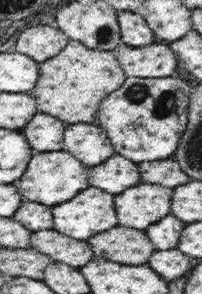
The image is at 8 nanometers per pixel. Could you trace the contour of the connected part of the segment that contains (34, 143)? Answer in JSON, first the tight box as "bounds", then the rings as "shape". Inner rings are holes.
{"bounds":[21,113,65,152],"shape":[[[37,113],[31,121],[21,129],[23,136],[29,142],[33,152],[61,151],[63,150],[63,131],[65,123],[45,115]]]}

